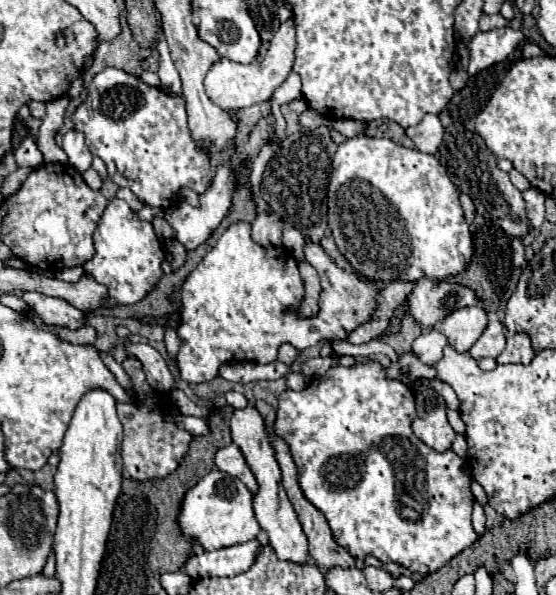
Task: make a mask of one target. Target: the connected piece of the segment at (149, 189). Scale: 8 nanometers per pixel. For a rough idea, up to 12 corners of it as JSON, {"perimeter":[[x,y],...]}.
{"perimeter":[[124,70],[90,82],[74,128],[114,182],[168,208],[206,190],[182,96]]}

